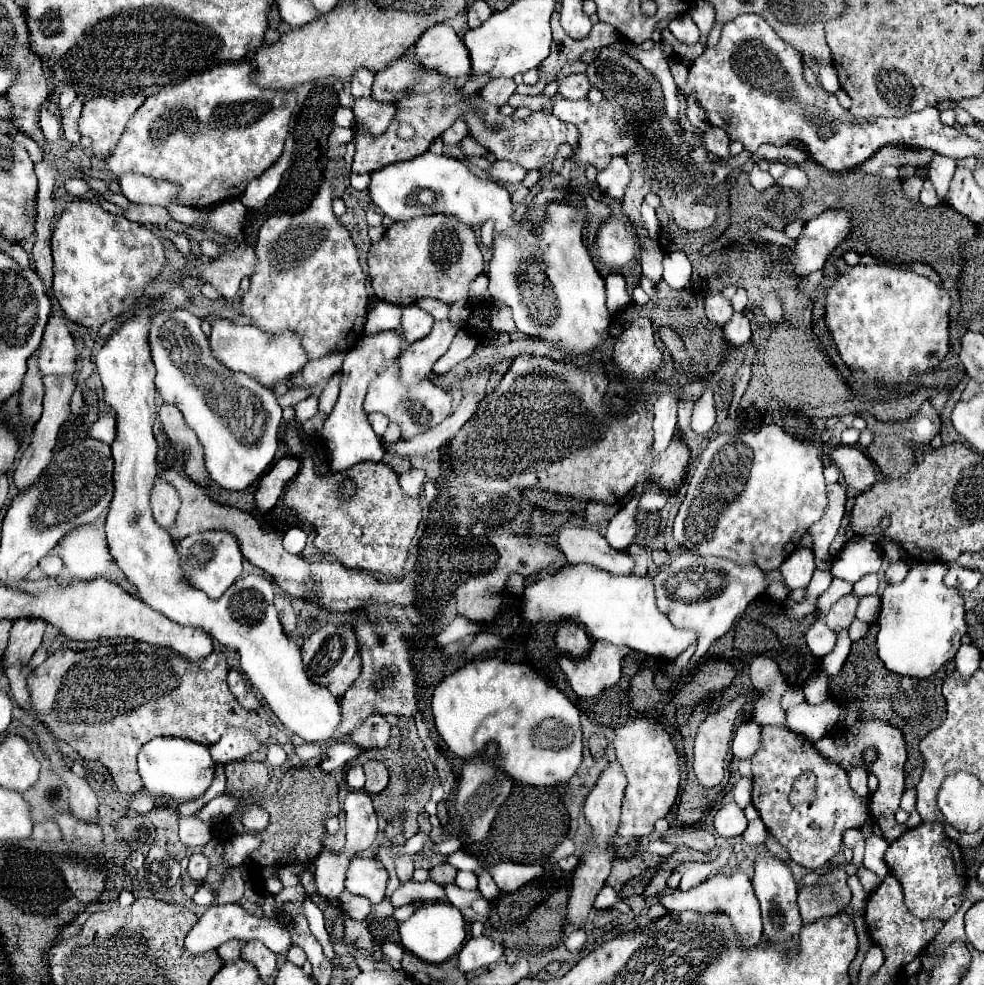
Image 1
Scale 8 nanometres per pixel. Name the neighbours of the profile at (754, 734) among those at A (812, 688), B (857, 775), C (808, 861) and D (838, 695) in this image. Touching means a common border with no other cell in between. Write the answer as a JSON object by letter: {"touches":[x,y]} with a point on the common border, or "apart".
{"A":"apart","B":"apart","C":{"touches":[760,743]},"D":"apart"}

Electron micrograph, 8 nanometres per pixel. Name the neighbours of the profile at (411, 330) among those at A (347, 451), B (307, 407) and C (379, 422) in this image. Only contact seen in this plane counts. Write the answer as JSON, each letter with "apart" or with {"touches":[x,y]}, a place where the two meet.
{"A":{"touches":[402,337]},"B":"apart","C":"apart"}

